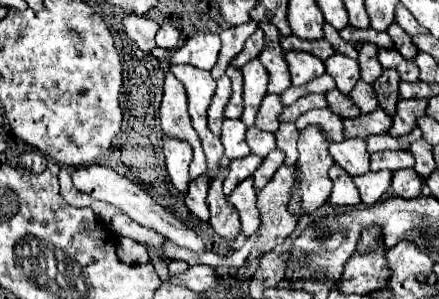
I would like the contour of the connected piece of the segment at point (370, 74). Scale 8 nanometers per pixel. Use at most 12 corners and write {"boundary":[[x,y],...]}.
{"boundary":[[359,42],[357,62],[361,78],[373,84],[383,72],[377,56],[377,46]]}

